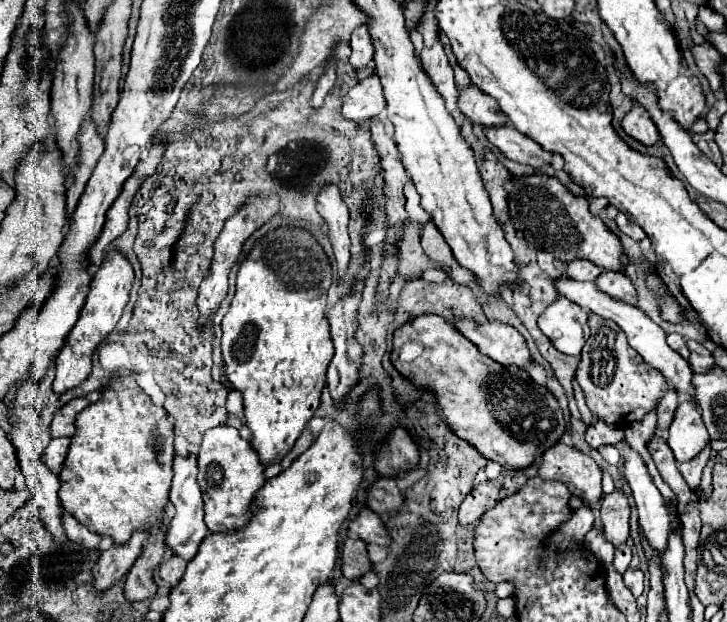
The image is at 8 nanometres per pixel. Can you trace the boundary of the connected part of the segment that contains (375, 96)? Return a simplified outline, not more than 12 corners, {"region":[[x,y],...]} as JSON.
{"region":[[380,77],[358,81],[344,97],[346,119],[372,119],[384,111]]}

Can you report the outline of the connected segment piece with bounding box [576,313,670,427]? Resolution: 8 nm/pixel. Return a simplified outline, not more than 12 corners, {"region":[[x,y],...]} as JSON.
{"region":[[590,313],[576,381],[620,427],[668,393],[616,323]]}

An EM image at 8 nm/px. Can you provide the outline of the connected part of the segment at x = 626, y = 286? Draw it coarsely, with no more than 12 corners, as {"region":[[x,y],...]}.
{"region":[[602,273],[594,283],[612,299],[636,305],[636,289],[624,273]]}

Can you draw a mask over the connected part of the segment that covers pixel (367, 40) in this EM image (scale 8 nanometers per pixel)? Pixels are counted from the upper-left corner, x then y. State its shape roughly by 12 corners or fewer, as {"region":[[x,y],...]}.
{"region":[[368,27],[352,31],[352,67],[368,67],[374,59]]}

